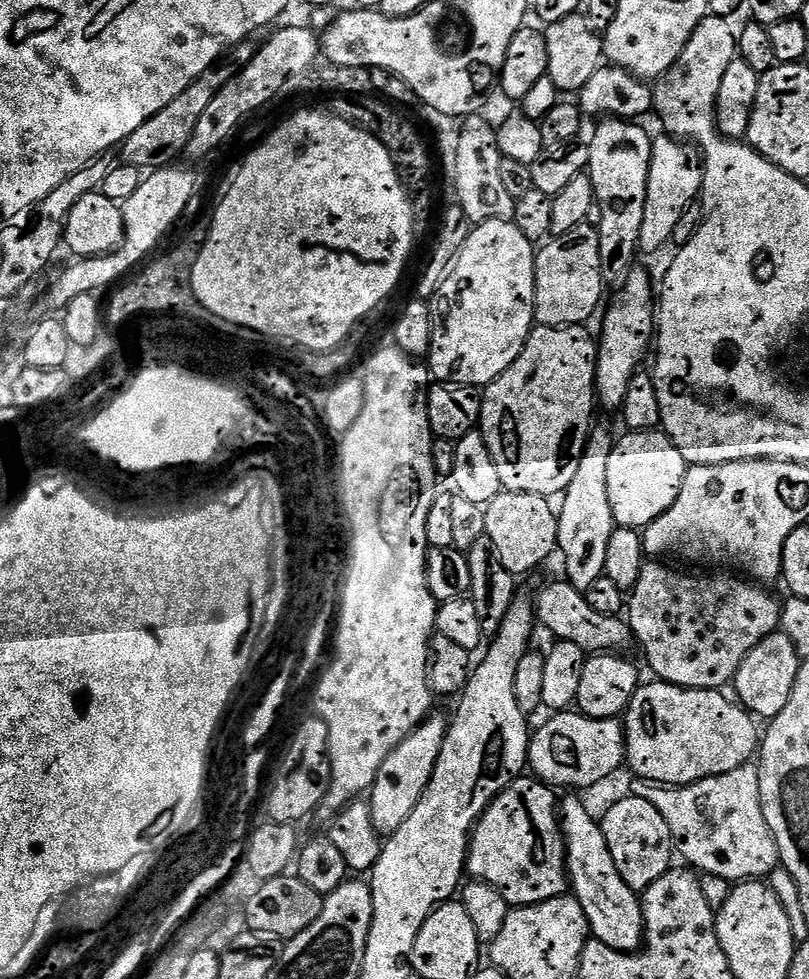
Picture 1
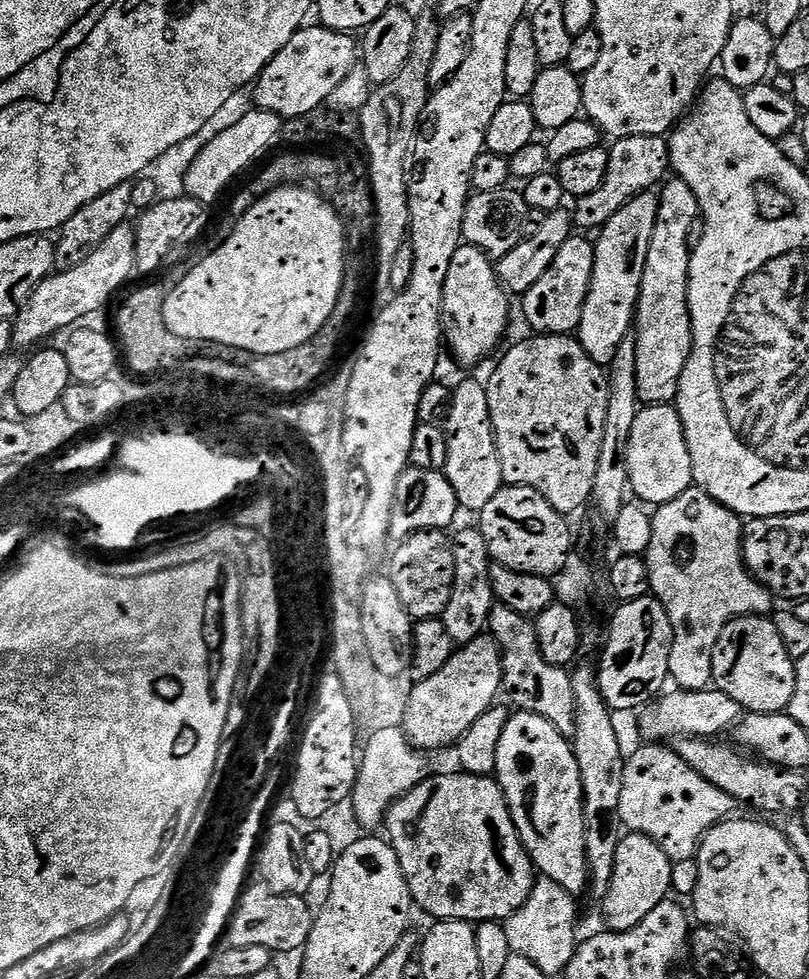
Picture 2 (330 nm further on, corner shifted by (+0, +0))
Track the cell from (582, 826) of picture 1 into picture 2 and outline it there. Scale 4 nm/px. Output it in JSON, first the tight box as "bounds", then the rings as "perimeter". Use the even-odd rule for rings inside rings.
{"bounds":[494,711,590,897],"perimeter":[[[517,711],[509,715],[506,730],[502,730],[502,742],[498,742],[498,762],[494,776],[504,791],[520,841],[524,843],[524,849],[532,859],[537,873],[545,880],[558,882],[558,886],[562,886],[562,890],[566,890],[571,896],[583,897],[583,892],[589,891],[590,881],[586,862],[583,786],[573,745],[561,732],[554,730],[554,726],[546,722],[546,718]]]}

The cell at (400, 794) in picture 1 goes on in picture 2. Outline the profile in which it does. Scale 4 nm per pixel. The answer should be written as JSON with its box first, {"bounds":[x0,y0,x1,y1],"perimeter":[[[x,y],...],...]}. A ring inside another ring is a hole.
{"bounds":[402,635,502,754],"perimeter":[[[491,635],[479,636],[474,642],[457,647],[450,662],[446,662],[446,666],[442,666],[442,670],[438,670],[438,674],[411,685],[413,688],[410,688],[407,693],[408,705],[402,725],[406,738],[425,754],[432,754],[435,748],[451,749],[464,737],[466,730],[470,730],[470,726],[474,726],[474,722],[478,722],[478,718],[482,714],[486,714],[486,710],[497,703],[496,695],[499,697],[502,692],[501,682],[500,648]]]}

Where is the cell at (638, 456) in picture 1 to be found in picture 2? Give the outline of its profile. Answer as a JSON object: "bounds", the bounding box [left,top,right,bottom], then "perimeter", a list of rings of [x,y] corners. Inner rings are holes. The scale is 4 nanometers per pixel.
{"bounds":[628,404,693,505],"perimeter":[[[649,404],[641,407],[638,418],[634,418],[634,430],[630,434],[628,465],[631,495],[645,505],[669,504],[687,488],[693,487],[692,459],[686,446],[686,434],[680,414],[672,404]]]}

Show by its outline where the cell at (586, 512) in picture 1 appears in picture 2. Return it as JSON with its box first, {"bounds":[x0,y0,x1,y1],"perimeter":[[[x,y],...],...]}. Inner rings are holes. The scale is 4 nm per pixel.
{"bounds":[578,191,660,365],"perimeter":[[[655,191],[642,192],[626,202],[604,227],[599,229],[600,240],[595,241],[594,274],[578,329],[582,350],[586,350],[586,354],[590,354],[590,358],[598,365],[611,364],[614,354],[618,354],[618,346],[622,346],[622,338],[626,338],[633,331],[646,254],[650,250],[654,222],[658,222],[659,205],[660,198]]]}

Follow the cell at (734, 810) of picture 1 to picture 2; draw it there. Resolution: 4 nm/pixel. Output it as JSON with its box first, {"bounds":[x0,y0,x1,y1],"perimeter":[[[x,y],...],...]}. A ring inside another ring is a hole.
{"bounds":[618,742,738,860],"perimeter":[[[648,742],[636,753],[625,759],[625,772],[622,774],[622,798],[619,801],[618,810],[620,817],[628,832],[637,832],[662,846],[662,850],[668,855],[668,859],[690,860],[695,857],[700,842],[705,834],[723,820],[729,819],[738,805],[734,797],[726,794],[726,790],[718,790],[714,782],[706,782],[702,774],[698,774],[690,766],[686,766],[684,759],[671,747],[660,742]]]}

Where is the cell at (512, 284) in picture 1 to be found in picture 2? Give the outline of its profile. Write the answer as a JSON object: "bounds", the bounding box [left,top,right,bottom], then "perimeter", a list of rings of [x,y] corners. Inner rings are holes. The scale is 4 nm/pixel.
{"bounds":[442,246,509,368],"perimeter":[[[462,246],[454,254],[450,274],[444,283],[442,336],[446,348],[464,368],[480,364],[500,344],[508,328],[509,293],[505,292],[496,276],[493,261],[482,250]]]}

